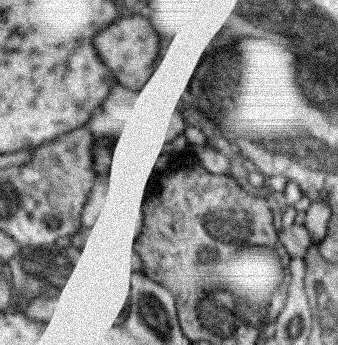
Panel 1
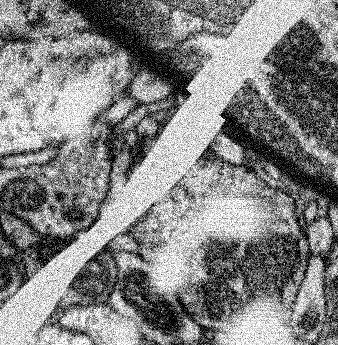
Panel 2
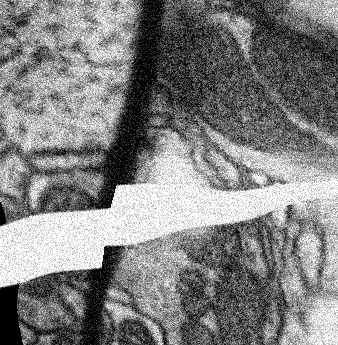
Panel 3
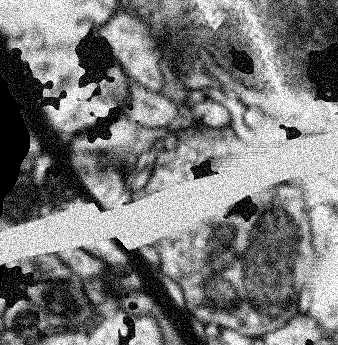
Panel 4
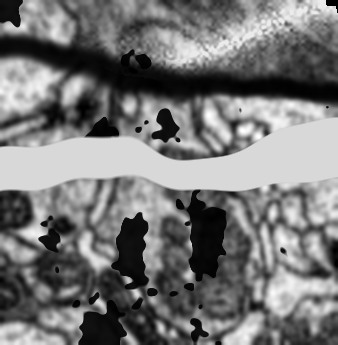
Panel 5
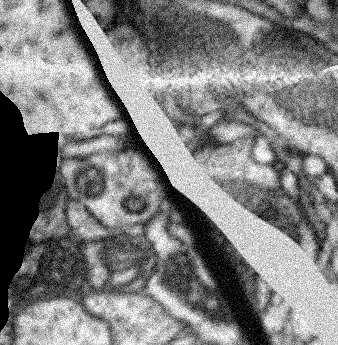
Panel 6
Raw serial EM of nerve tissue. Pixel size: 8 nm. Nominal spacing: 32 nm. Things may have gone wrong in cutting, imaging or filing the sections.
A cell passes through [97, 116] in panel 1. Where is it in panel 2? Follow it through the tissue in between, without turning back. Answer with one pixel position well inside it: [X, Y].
[122, 108]

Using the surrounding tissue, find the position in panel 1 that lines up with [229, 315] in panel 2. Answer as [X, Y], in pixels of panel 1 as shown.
[214, 324]

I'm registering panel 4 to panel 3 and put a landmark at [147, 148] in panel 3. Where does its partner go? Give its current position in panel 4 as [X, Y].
[197, 127]

